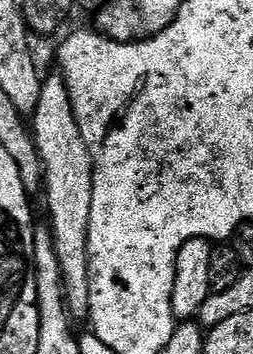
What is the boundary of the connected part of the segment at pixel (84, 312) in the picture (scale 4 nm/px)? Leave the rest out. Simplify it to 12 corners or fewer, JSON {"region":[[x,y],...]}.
{"region":[[63,75],[30,117],[73,320],[90,309],[92,158]]}

